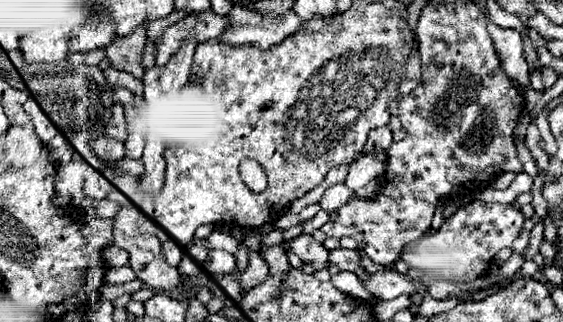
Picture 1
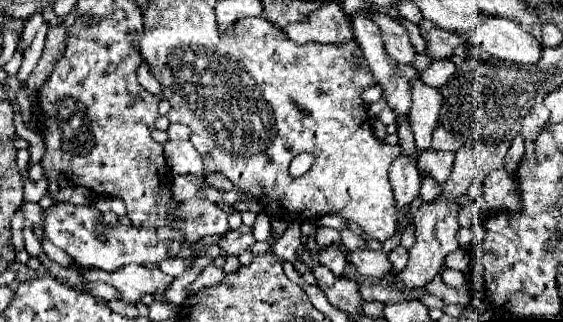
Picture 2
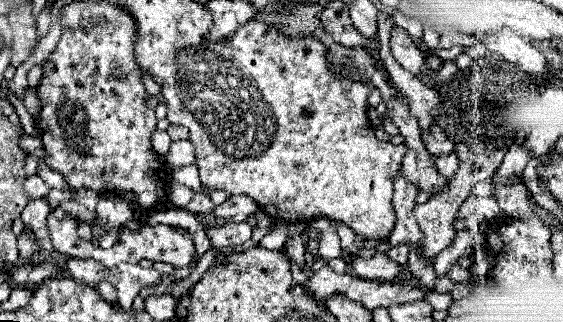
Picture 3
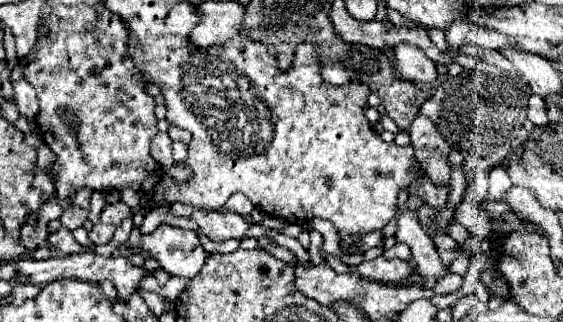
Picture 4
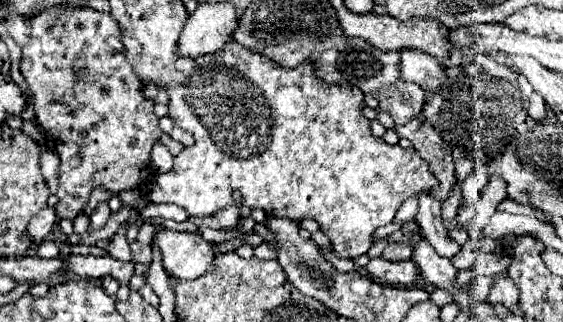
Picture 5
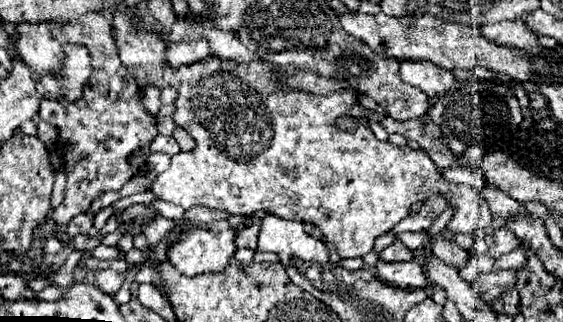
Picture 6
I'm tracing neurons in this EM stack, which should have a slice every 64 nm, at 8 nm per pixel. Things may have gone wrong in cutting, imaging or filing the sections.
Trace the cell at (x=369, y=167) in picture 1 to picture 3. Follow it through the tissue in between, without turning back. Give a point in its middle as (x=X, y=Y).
(x=181, y=154)

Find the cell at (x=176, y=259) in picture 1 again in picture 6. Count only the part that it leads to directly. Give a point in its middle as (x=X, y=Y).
(x=397, y=253)

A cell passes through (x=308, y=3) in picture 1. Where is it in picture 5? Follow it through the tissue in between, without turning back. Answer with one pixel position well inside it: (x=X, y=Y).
(x=205, y=32)

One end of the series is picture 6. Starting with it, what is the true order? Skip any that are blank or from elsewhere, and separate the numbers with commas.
6, 5, 4, 3, 2, 1

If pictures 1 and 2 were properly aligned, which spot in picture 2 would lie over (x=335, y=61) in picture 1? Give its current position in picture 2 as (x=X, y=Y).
(x=225, y=60)

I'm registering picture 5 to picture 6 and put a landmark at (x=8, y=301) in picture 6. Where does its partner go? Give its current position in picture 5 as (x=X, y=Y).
(x=7, y=299)

